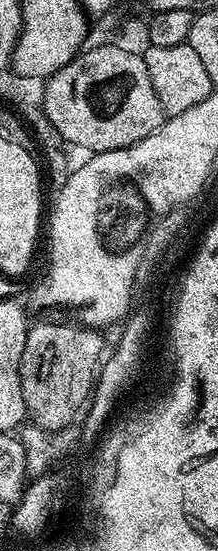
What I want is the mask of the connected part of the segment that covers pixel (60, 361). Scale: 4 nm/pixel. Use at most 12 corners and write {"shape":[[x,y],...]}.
{"shape":[[43,327],[19,364],[41,430],[74,424],[97,375],[94,330]]}

